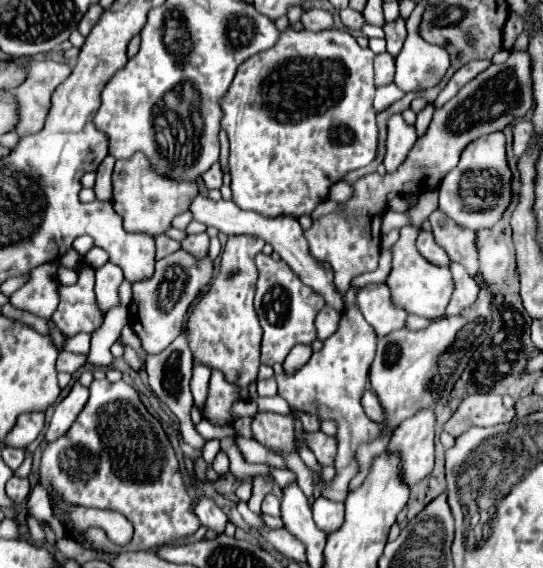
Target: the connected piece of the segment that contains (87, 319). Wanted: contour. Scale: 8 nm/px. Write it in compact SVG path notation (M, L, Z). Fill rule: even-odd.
M82 264L78 268L78 282L74 286L58 286L58 292L60 304L50 322L54 322L62 334L92 334L102 326L104 314L96 302L94 270L90 266Z

